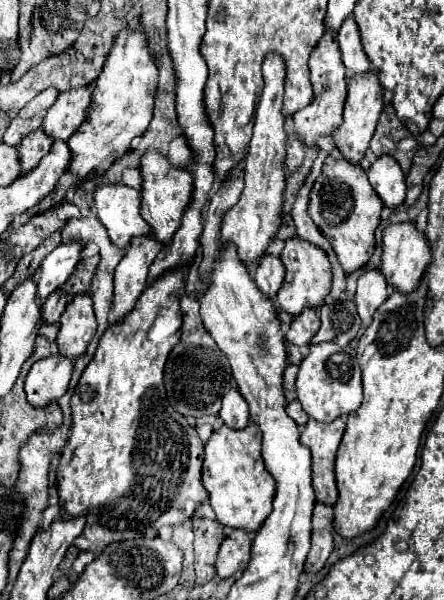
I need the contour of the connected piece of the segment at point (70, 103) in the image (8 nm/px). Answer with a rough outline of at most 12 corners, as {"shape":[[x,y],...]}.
{"shape":[[89,87],[57,95],[41,131],[69,139],[87,117]]}

